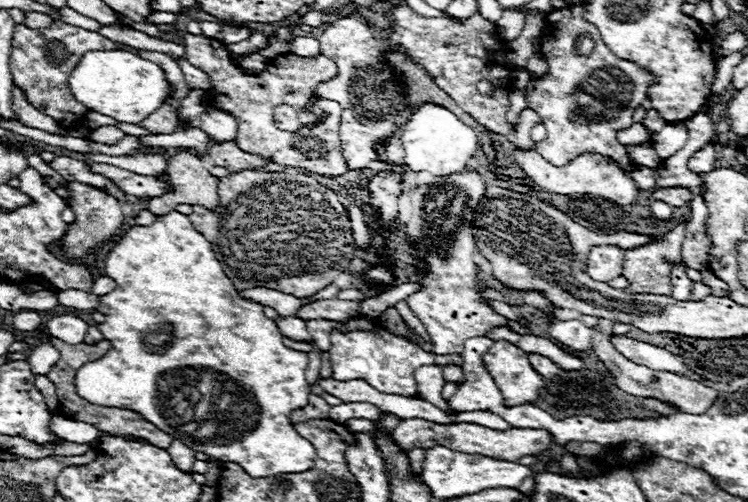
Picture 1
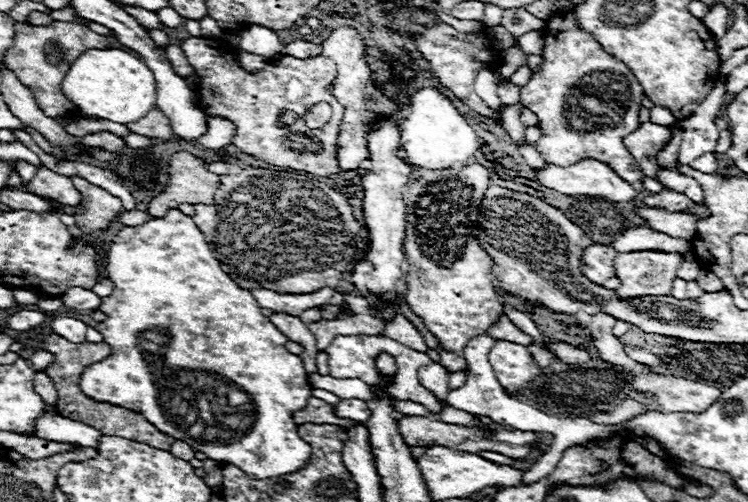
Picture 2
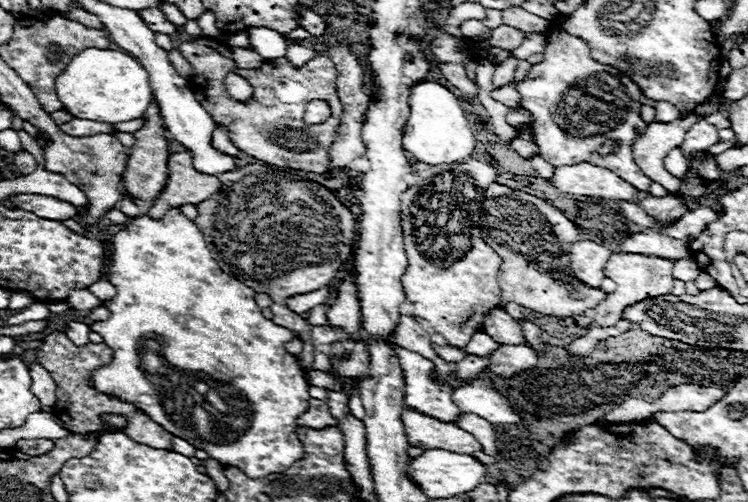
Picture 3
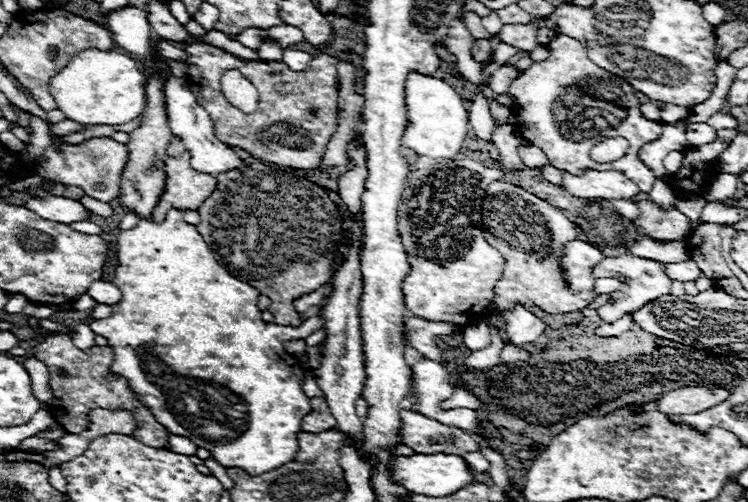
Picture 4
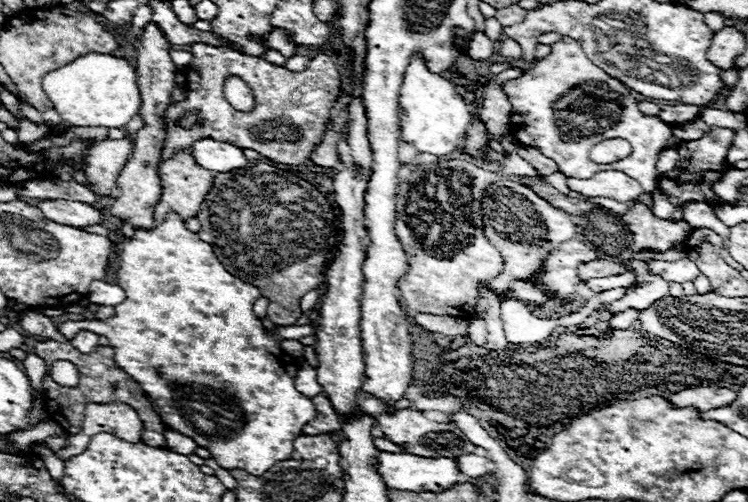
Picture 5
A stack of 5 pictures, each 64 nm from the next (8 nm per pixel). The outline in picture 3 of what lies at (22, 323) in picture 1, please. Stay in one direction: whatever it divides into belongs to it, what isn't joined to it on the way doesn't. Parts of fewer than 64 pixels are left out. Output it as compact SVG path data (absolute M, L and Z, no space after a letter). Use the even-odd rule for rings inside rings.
M34 302L30 306L26 306L22 312L16 312L14 316L10 316L5 321L6 326L16 326L22 324L22 322L28 322L28 320L44 320L50 316L50 310L46 304L42 302Z

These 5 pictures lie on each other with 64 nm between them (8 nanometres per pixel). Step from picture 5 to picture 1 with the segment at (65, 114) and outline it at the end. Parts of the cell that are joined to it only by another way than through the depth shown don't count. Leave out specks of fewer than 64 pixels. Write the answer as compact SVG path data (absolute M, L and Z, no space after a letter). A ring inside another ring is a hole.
M90 50L72 70L68 88L72 96L90 112L110 116L118 122L138 124L162 106L168 82L164 80L164 72L154 62L144 60L138 54L126 50Z

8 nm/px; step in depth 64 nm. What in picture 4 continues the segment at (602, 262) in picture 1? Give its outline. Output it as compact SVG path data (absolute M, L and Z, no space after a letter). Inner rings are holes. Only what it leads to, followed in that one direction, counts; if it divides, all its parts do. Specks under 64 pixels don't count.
M570 240L568 244L564 244L562 252L560 266L570 289L574 292L576 289L593 289L596 278L592 276L592 266L604 258L602 252L582 240Z

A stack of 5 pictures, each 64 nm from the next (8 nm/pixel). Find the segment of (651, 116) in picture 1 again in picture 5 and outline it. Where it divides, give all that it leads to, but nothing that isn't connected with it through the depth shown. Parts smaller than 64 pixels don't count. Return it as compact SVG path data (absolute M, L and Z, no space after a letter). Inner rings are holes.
M676 104L676 106L662 106L658 118L670 126L678 126L684 122L692 122L700 116L700 106L690 104Z

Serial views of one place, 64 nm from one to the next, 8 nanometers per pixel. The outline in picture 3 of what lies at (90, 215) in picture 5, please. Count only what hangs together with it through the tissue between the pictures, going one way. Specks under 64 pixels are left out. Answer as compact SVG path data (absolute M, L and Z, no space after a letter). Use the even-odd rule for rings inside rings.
M16 194L12 196L14 206L28 210L40 218L48 220L74 220L78 218L78 208L70 202L52 198L52 196L40 196L40 194Z

